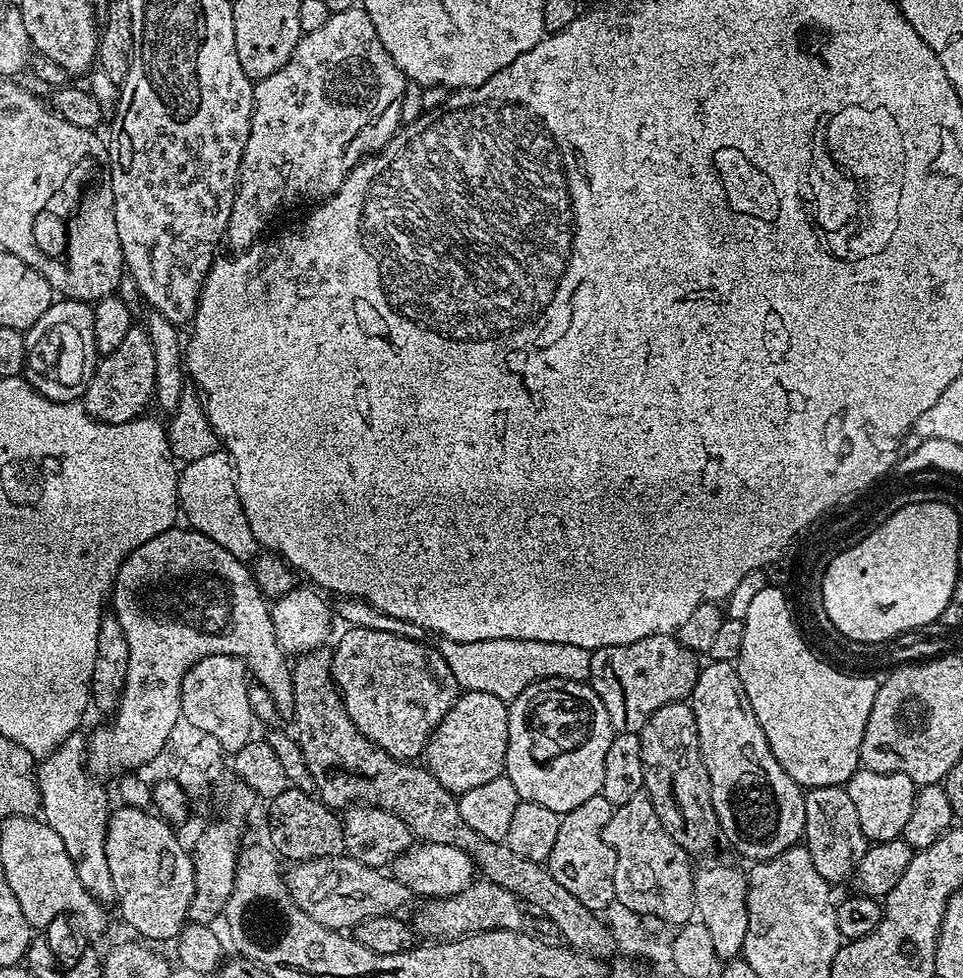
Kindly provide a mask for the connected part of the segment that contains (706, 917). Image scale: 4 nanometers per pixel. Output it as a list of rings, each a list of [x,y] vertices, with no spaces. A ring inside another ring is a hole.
[[[712,864],[709,868],[697,867],[692,881],[698,920],[706,926],[706,930],[710,930],[717,961],[737,959],[743,950],[747,928],[749,882],[745,869],[735,868],[732,864]]]

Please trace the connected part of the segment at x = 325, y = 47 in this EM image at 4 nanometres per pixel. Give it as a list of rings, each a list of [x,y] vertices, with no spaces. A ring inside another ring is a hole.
[[[353,6],[341,12],[333,12],[319,30],[303,33],[294,54],[290,54],[290,62],[286,62],[286,66],[282,66],[282,70],[270,74],[270,78],[255,81],[252,90],[254,102],[252,103],[250,134],[246,138],[246,146],[240,163],[240,179],[236,182],[236,197],[230,210],[230,220],[226,231],[227,243],[232,243],[233,249],[236,250],[251,248],[263,237],[260,235],[263,234],[264,227],[283,208],[292,208],[295,204],[309,203],[308,205],[311,205],[313,202],[330,199],[340,189],[342,182],[346,182],[346,178],[352,173],[354,166],[358,166],[361,160],[366,160],[369,156],[379,153],[380,149],[386,147],[390,142],[390,138],[396,135],[402,124],[399,110],[402,109],[405,83],[406,78],[402,74],[402,70],[398,70],[398,66],[394,66],[394,58],[390,58],[390,54],[386,54],[386,46],[382,46],[382,42],[378,38],[378,30],[374,30],[374,22],[370,22],[363,7]]]

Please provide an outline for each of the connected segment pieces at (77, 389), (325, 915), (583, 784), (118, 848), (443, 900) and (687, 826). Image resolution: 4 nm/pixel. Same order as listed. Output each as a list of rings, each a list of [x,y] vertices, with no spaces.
[[[56,298],[46,314],[42,314],[42,318],[38,318],[38,322],[24,332],[26,352],[22,375],[38,395],[59,404],[70,404],[83,397],[86,369],[89,367],[84,340],[88,346],[96,343],[92,310],[93,305],[83,300]]]
[[[347,854],[327,856],[317,860],[301,860],[293,868],[296,869],[292,873],[289,871],[286,879],[294,902],[306,914],[310,914],[314,922],[327,928],[352,930],[366,918],[378,918],[399,913],[401,911],[399,908],[406,907],[411,900],[414,900],[414,893],[406,886],[402,886],[402,882],[398,882],[387,871],[366,866]]]
[[[545,678],[536,680],[522,694],[518,694],[508,704],[508,745],[504,759],[504,772],[514,782],[521,800],[538,802],[546,810],[561,814],[582,806],[582,802],[600,795],[602,790],[602,770],[606,770],[606,754],[614,729],[602,698],[598,698],[591,683],[566,678]]]
[[[123,806],[117,807],[109,815],[108,829],[106,830],[106,863],[110,866],[110,878],[114,878],[114,890],[116,891],[115,907],[120,908],[120,916],[137,932],[137,937],[143,938],[148,942],[156,942],[152,940],[168,940],[168,942],[175,941],[176,935],[184,929],[184,925],[188,920],[188,911],[190,910],[190,898],[194,898],[194,866],[192,865],[192,857],[189,849],[183,848],[180,845],[180,840],[175,836],[173,825],[169,824],[165,819],[161,818],[155,811],[145,810],[143,808],[125,808]]]
[[[480,878],[457,896],[438,896],[428,898],[416,912],[414,928],[417,933],[425,932],[432,942],[458,940],[462,936],[471,936],[474,932],[489,932],[495,928],[511,932],[525,931],[525,905],[510,890],[502,890],[494,882]]]
[[[679,700],[654,710],[654,714],[650,714],[638,735],[642,746],[644,791],[647,792],[650,802],[654,802],[654,814],[658,814],[658,822],[662,822],[666,834],[670,834],[670,838],[674,838],[674,842],[678,842],[678,846],[682,846],[689,857],[706,855],[715,846],[716,839],[721,839],[722,833],[710,794],[710,774],[706,774],[706,762],[702,758],[698,726],[691,703]]]

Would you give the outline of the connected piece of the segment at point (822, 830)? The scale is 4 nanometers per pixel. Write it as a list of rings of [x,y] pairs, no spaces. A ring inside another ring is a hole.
[[[838,784],[807,789],[804,805],[806,826],[802,844],[808,848],[818,874],[832,886],[837,886],[855,873],[858,862],[862,862],[870,847],[870,841],[862,834],[862,826],[858,826],[858,810],[847,787]]]

